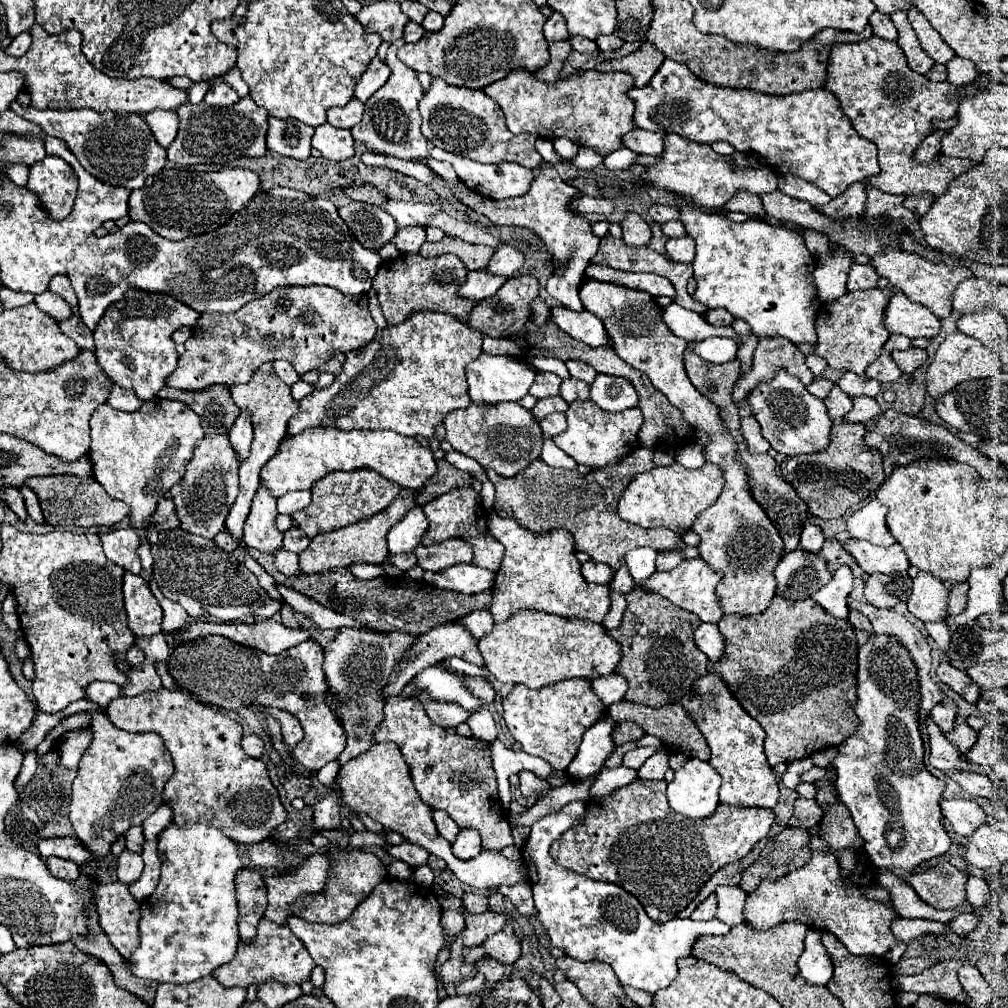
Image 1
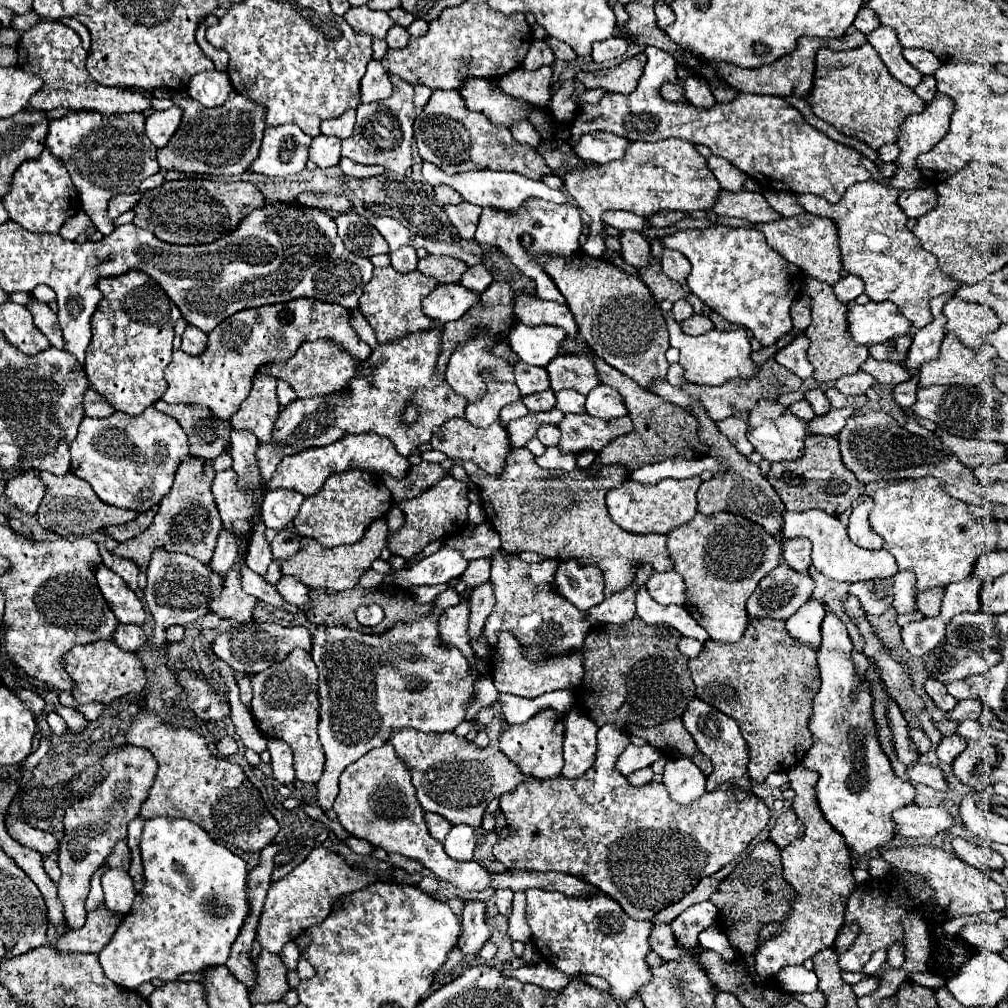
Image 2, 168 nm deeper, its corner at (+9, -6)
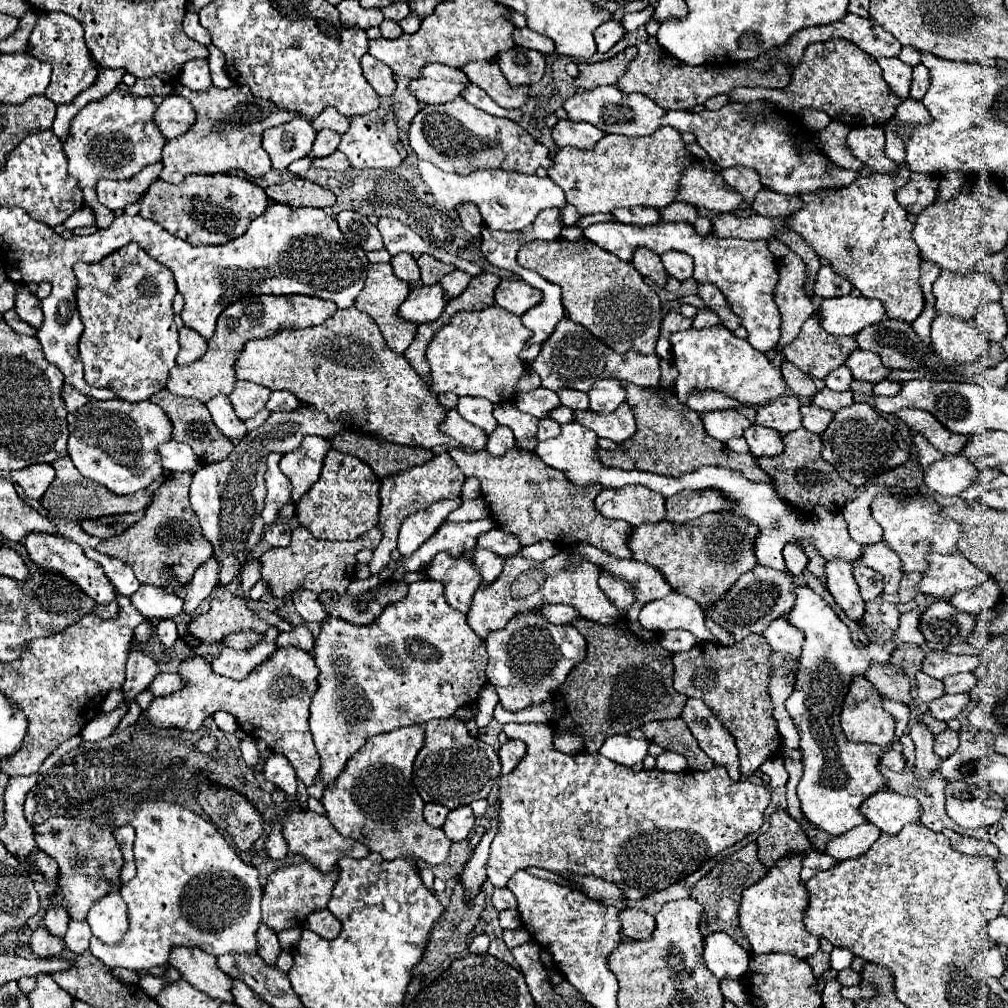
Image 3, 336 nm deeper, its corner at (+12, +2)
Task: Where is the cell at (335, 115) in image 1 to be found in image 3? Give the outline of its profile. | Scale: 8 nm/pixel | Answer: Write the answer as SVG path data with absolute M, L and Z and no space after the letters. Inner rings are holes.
M325 108L317 118L311 120L311 126L315 130L329 128L329 130L333 130L337 134L345 134L349 130L349 118L339 114L335 108Z

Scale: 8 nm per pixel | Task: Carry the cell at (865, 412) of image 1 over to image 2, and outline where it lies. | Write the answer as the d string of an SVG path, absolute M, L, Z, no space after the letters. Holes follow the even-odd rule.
M846 406L846 408L832 408L824 416L814 416L810 422L810 432L812 434L824 434L824 436L838 436L840 430L844 428L846 420L856 414L856 408Z

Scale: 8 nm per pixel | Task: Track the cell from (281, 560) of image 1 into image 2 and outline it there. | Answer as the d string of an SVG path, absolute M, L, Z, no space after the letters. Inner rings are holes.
M282 576L276 584L276 590L294 606L300 610L308 608L308 586L298 582L294 576Z

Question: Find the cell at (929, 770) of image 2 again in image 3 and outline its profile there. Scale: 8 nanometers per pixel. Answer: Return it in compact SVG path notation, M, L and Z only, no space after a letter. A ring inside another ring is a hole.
M885 750L883 754L879 754L879 764L883 764L885 768L889 768L893 772L903 772L903 768L905 768L903 756L895 750Z

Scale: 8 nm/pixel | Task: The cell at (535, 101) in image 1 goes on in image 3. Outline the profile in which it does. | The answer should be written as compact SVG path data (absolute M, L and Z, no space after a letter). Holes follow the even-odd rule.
M427 64L423 66L419 78L409 82L409 92L425 104L445 104L457 96L461 96L461 88L469 84L465 74L459 74L457 68L449 68L443 64Z

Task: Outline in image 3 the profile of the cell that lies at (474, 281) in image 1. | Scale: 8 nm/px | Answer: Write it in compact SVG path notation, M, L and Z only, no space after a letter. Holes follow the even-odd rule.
M419 284L411 290L407 300L399 306L397 316L407 322L425 324L425 322L437 320L443 312L445 304L447 304L447 298L439 284L435 284L435 286Z

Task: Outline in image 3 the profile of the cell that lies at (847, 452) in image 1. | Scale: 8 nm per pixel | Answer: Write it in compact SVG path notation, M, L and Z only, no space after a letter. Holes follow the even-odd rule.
M799 428L783 436L783 446L785 448L779 456L757 458L757 464L767 474L771 474L777 486L777 494L803 512L811 512L815 506L825 506L831 512L841 512L841 508L855 496L855 488L849 482L843 482L843 478L835 474L835 468L829 462L821 460L821 438L807 432L805 428Z

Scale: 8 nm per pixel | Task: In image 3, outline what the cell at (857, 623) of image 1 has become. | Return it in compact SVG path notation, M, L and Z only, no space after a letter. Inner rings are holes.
M865 676L853 680L843 712L841 728L849 742L869 742L889 746L895 734L895 720L881 706L883 696L867 682Z

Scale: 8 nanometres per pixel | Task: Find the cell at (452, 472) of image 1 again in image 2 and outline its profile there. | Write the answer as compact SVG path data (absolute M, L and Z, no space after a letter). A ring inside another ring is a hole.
M420 462L418 466L412 466L412 470L408 470L404 480L384 476L384 484L392 492L392 498L396 502L404 502L404 500L412 500L412 498L424 494L428 488L432 488L446 476L448 476L448 472L442 470L440 464Z

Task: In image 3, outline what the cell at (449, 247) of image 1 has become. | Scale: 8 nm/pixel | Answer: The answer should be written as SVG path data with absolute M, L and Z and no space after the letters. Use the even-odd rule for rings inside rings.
M429 254L419 256L419 258L417 258L417 264L419 264L419 268L421 268L421 282L423 282L425 286L437 284L439 278L443 278L443 276L449 274L449 272L453 272L451 266L435 260L435 258L429 256Z

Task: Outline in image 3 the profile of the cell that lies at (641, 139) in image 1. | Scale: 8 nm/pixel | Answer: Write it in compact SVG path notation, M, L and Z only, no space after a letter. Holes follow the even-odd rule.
M559 120L551 130L553 142L557 148L563 146L575 146L575 148L591 148L599 138L603 138L603 132L587 122L571 122L571 120Z

